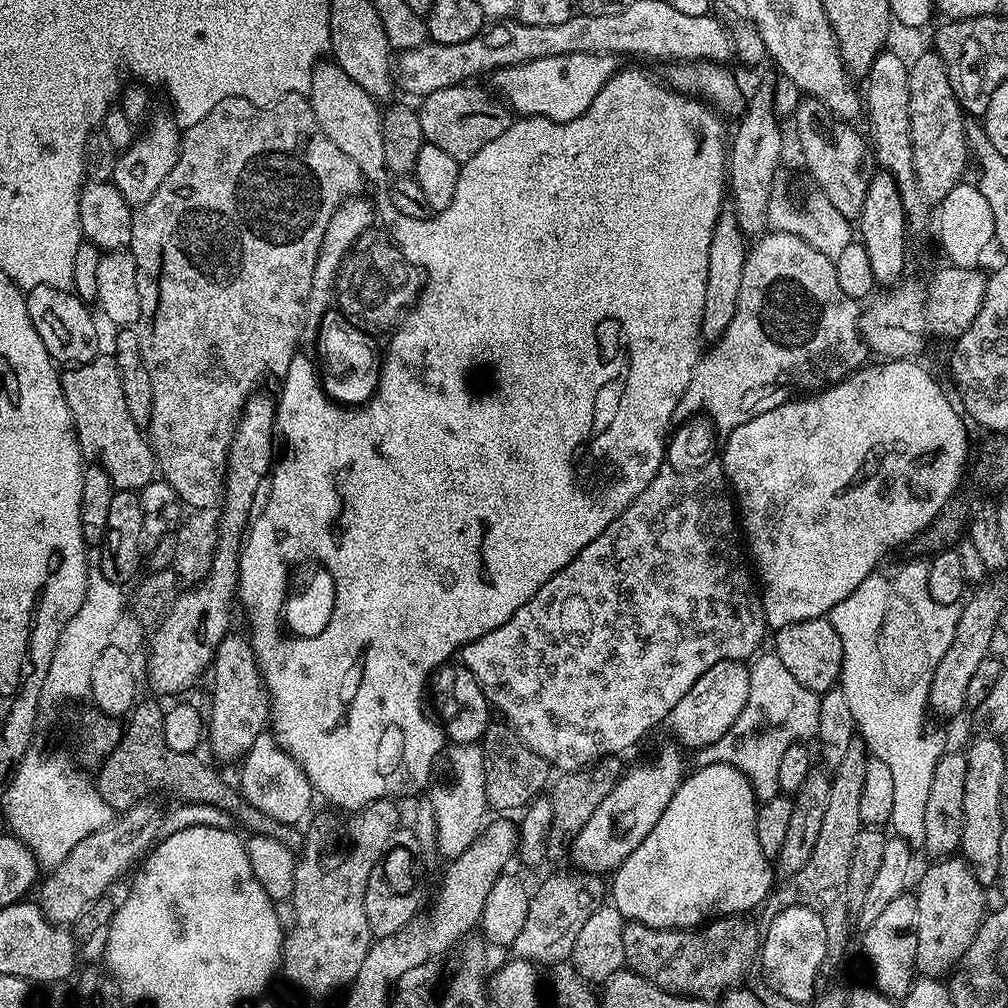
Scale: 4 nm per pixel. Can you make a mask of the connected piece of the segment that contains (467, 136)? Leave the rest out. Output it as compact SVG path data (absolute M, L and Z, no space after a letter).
M457 86L434 90L434 94L419 101L418 111L425 141L446 150L450 158L461 162L474 158L486 142L494 142L512 123L514 116L507 104L491 91L483 92L476 86Z

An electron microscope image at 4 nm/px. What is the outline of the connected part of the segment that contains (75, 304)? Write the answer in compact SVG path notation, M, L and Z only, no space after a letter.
M34 286L27 289L26 299L30 322L34 322L34 330L38 330L38 338L42 338L53 361L64 366L75 366L101 355L100 340L96 337L96 320L88 309L91 307L75 292L54 286Z

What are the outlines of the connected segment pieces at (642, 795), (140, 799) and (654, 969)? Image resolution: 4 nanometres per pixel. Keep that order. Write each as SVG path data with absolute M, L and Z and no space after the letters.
M667 743L653 754L652 760L645 762L644 768L629 767L614 790L602 798L598 810L594 810L586 826L578 830L578 838L574 838L570 853L570 860L576 863L573 865L577 869L597 874L615 873L620 864L626 862L638 846L642 846L642 838L650 834L658 818L662 818L662 810L666 810L670 798L674 798L686 775L685 753L675 743Z
M143 703L141 706L129 711L130 720L125 723L120 740L114 750L108 756L104 757L97 769L98 778L95 779L95 787L100 797L106 801L109 806L116 812L125 812L132 808L133 805L143 803L148 792L168 792L183 803L206 804L218 806L220 810L230 813L237 822L253 835L264 835L282 842L286 848L293 854L299 853L304 847L305 833L295 824L278 822L277 819L270 817L268 814L258 810L257 807L250 806L243 801L243 796L237 787L231 786L224 782L221 776L208 764L206 764L196 752L176 751L170 748L163 737L163 723L165 722L165 709L154 704Z
M744 914L722 916L715 920L709 920L703 926L698 928L651 928L645 924L634 924L631 922L625 923L624 933L622 934L622 950L624 951L624 962L627 971L637 972L637 974L642 978L646 978L650 982L654 982L654 986L658 986L662 990L666 990L675 996L689 996L695 1000L715 1001L717 998L723 997L724 993L727 992L729 988L743 985L745 981L747 981L744 979L747 978L748 971L751 970L752 964L754 968L754 965L757 963L762 947L762 932L759 927L756 929L748 919L749 917Z

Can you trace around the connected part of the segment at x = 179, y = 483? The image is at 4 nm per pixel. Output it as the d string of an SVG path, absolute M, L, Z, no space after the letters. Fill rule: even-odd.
M295 92L266 108L260 108L246 98L222 98L222 102L218 102L218 106L214 106L214 110L210 110L202 122L183 129L180 157L174 170L170 170L170 174L166 174L166 182L154 190L154 198L135 209L130 251L138 270L138 331L142 342L142 362L146 374L150 374L152 391L152 413L146 435L152 445L152 453L156 455L159 475L189 509L212 510L221 503L226 488L228 447L232 444L240 411L244 409L249 396L257 391L256 383L263 376L282 378L290 362L297 356L299 348L296 347L302 344L304 318L308 314L306 302L310 294L310 278L314 278L314 262L322 246L322 234L326 234L326 226L330 226L334 210L340 208L345 197L351 198L361 191L360 184L362 177L358 165L319 128L307 95Z

